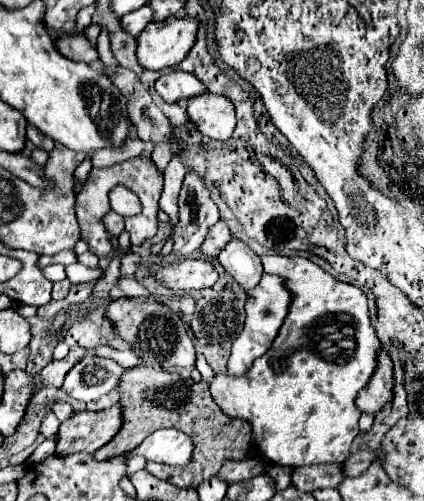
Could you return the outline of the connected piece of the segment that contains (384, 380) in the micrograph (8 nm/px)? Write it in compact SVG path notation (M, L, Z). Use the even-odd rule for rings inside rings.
M379 351L379 365L375 375L371 377L369 385L357 393L355 405L361 413L377 417L381 409L393 399L393 363L391 359Z

